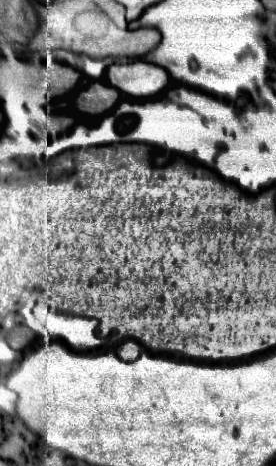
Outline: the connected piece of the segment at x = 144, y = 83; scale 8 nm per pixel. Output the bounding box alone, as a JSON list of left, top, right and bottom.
[106,61,170,99]

